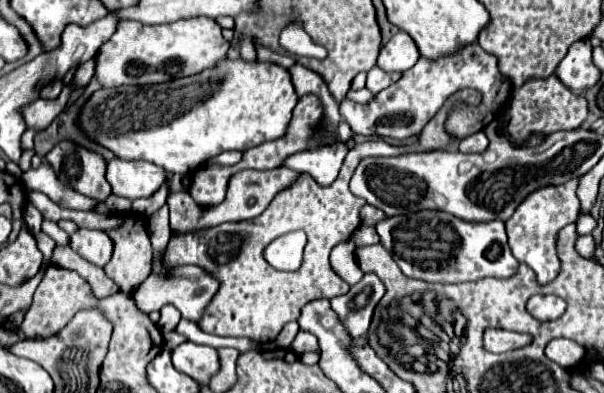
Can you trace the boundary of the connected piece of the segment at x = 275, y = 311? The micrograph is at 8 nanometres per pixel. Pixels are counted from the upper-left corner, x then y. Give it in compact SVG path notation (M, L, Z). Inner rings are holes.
M465 89L451 95L441 107L441 111L417 135L417 143L407 147L395 147L379 138L359 143L348 151L339 174L331 185L321 187L313 177L301 173L295 179L295 183L287 187L287 191L279 191L279 195L275 195L269 207L255 219L207 227L207 231L195 231L195 235L171 235L165 251L165 264L199 265L211 271L221 281L221 287L213 297L213 301L209 303L209 307L205 309L199 327L205 333L221 337L251 337L259 343L269 343L279 335L279 331L289 321L299 319L301 309L309 301L323 297L331 299L345 293L349 285L331 269L329 253L337 243L347 241L361 223L360 210L367 201L355 197L349 191L349 179L357 165L366 157L403 155L407 151L433 151L455 145L457 139L453 139L445 129L451 109L455 107L455 103L479 105L480 102L479 91L473 89ZM302 229L305 233L309 233L309 239L305 245L301 267L293 272L273 269L263 257L265 247L279 235Z

